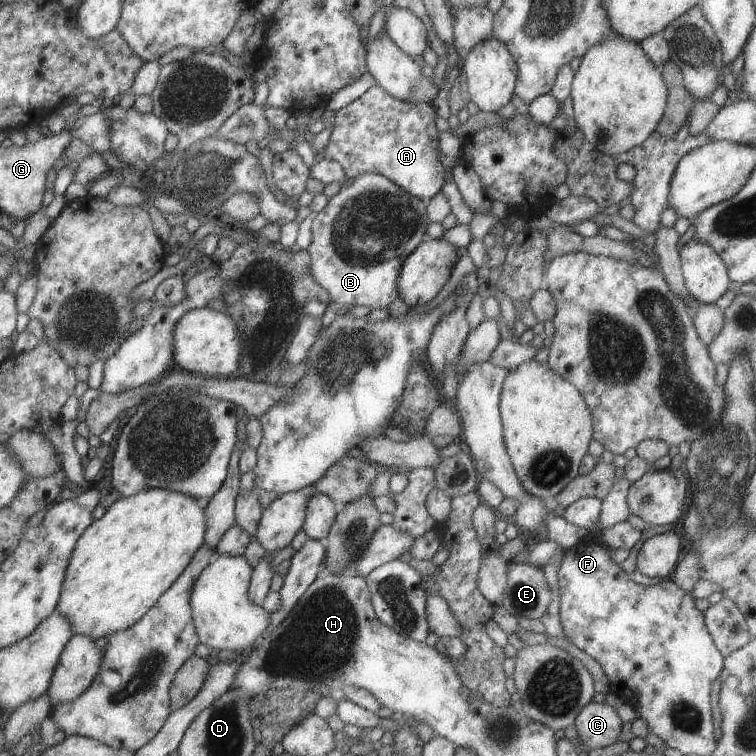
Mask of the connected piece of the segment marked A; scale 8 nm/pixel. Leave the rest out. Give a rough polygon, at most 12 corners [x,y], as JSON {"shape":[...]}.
{"shape":[[376,84],[336,111],[323,158],[428,201],[446,183],[430,103]]}

